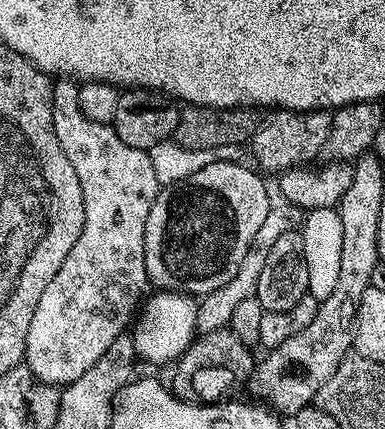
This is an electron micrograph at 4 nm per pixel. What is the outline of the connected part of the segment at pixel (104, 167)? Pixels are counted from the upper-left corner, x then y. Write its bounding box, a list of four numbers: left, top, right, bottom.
[24,77,162,389]

